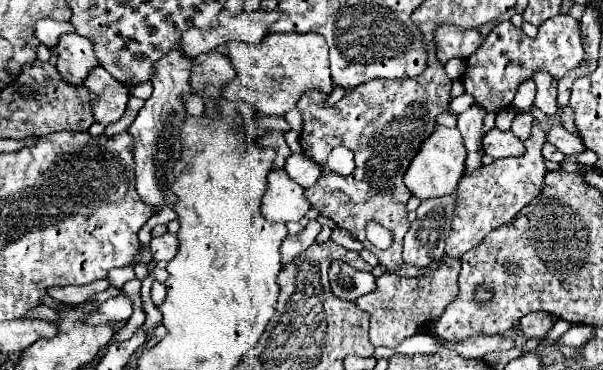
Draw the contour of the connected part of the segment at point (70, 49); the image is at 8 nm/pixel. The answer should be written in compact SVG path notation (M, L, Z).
M63 34L57 44L59 58L57 70L61 78L71 86L81 86L89 72L99 64L95 60L95 52L91 48L91 40L79 34Z

